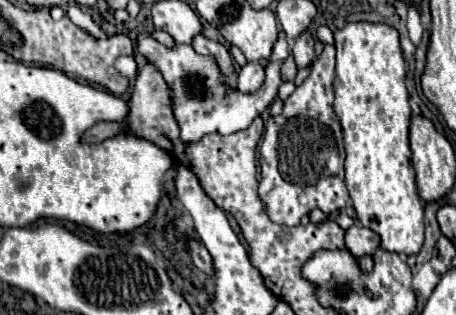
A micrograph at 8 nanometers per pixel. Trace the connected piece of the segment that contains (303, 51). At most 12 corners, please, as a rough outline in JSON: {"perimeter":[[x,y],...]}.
{"perimeter":[[300,34],[292,48],[298,68],[314,60],[314,36]]}

